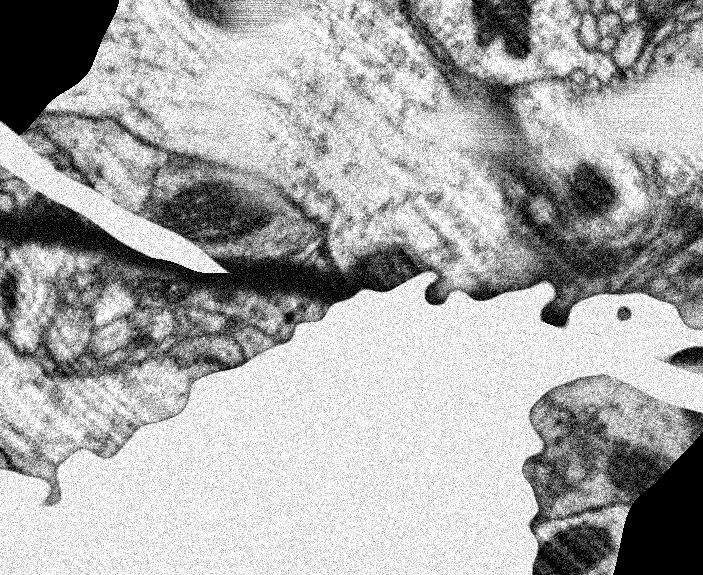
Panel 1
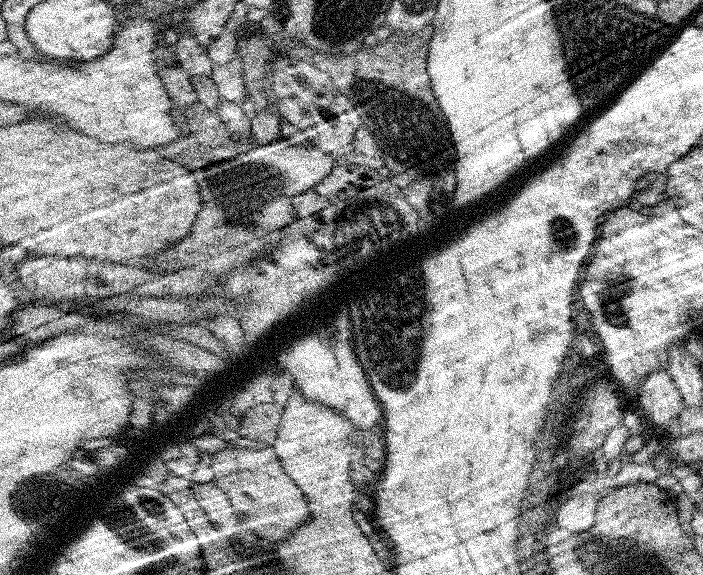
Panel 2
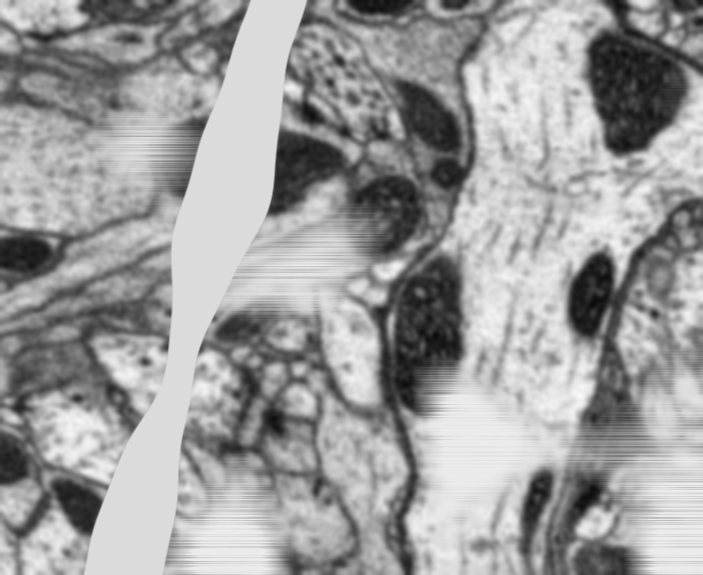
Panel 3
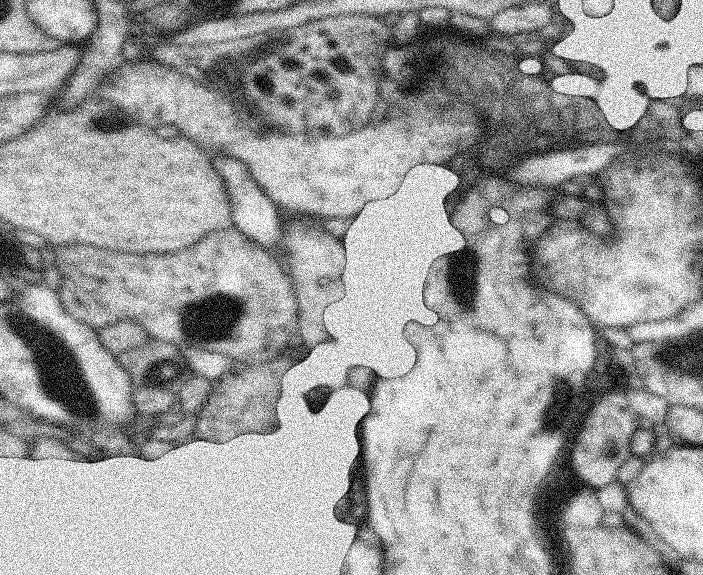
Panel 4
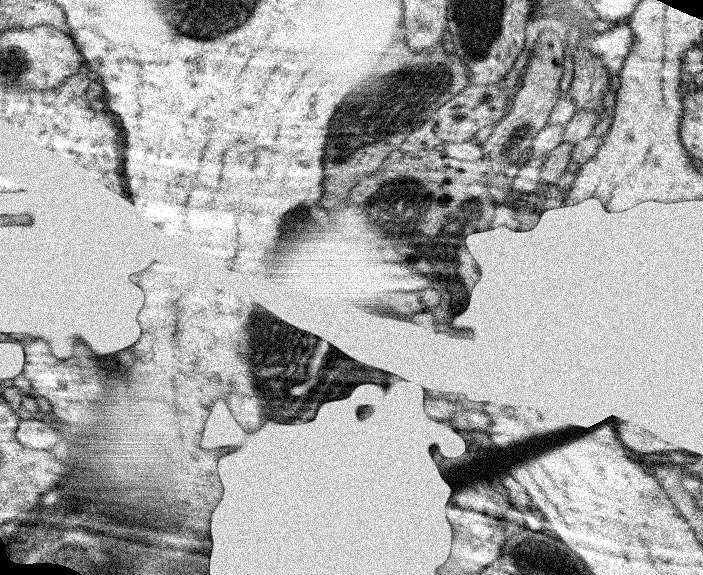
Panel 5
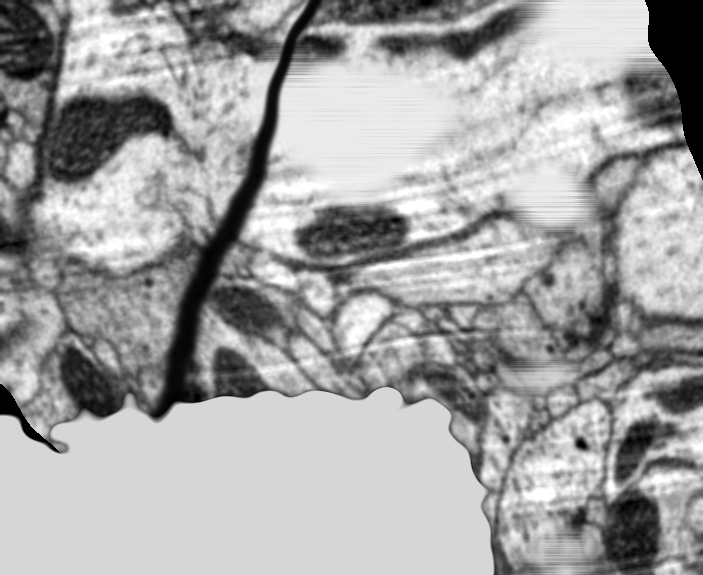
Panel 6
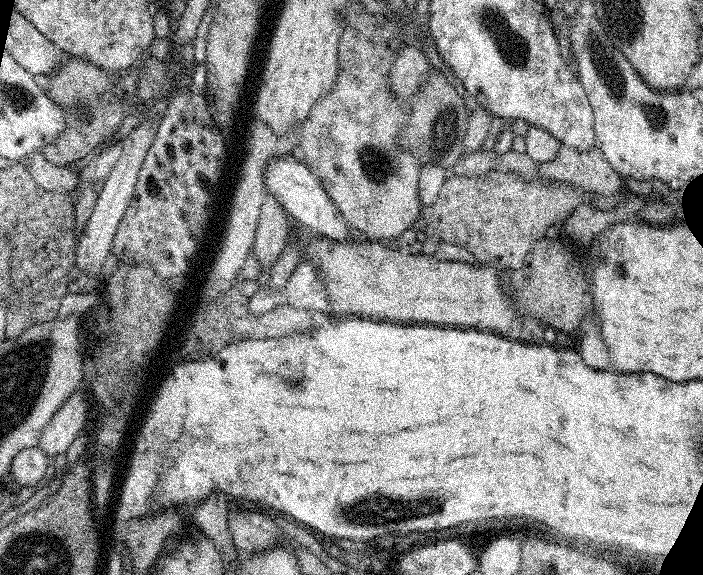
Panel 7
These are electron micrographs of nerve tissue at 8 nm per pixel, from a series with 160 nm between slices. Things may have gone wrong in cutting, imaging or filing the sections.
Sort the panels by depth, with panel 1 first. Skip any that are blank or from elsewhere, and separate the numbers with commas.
1, 5, 2, 3, 6, 7, 4

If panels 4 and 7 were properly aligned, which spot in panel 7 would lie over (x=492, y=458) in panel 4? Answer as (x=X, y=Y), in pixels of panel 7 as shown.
(x=475, y=458)

